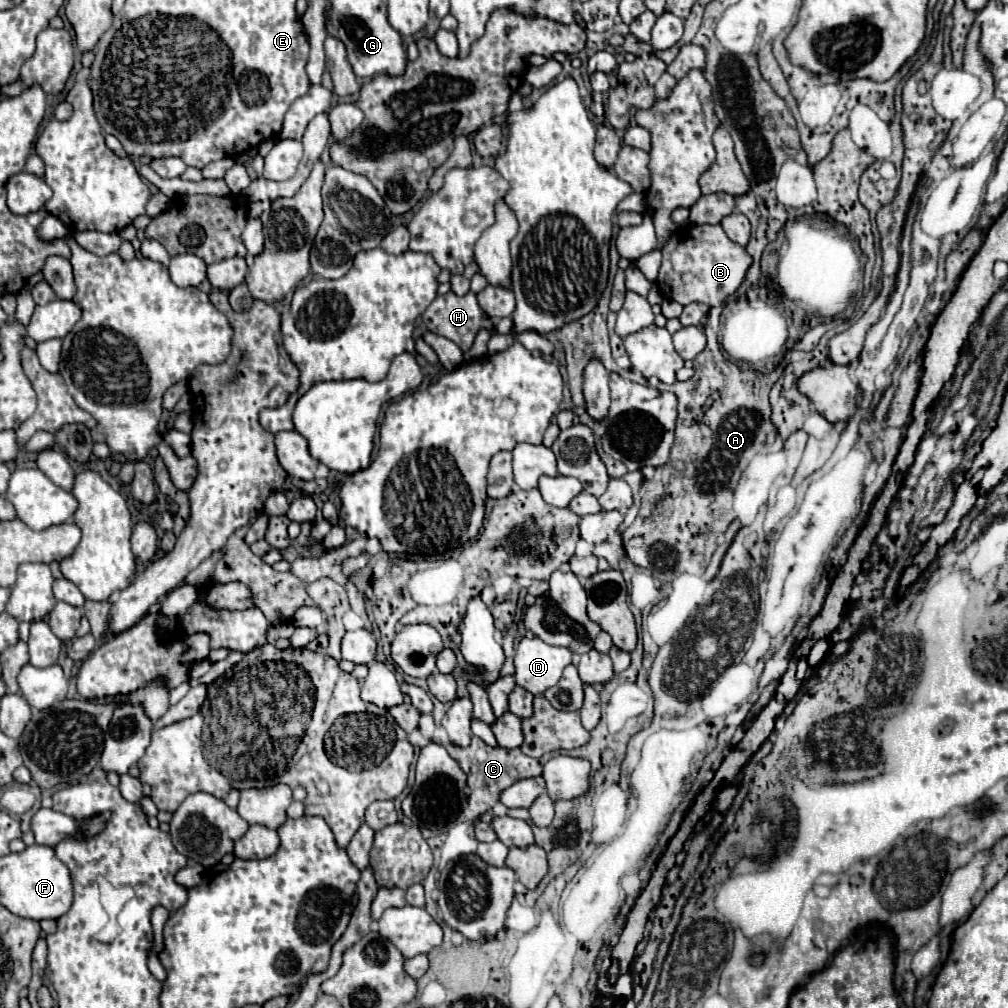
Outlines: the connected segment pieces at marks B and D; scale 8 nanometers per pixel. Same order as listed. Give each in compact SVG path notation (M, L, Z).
M691 224L691 226L679 228L677 232L673 232L669 244L665 244L661 252L663 252L663 264L657 278L659 290L667 298L683 306L691 302L719 306L729 294L733 294L739 288L747 268L751 266L751 260L745 248L729 240L725 230L719 224L715 226Z
M523 638L515 648L515 682L531 694L541 694L555 686L563 668L571 664L567 648L549 646L541 638Z

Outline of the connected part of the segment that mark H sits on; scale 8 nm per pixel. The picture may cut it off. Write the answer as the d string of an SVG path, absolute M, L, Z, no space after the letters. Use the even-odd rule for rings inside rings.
M453 292L441 294L423 314L423 322L429 332L449 338L463 352L473 346L473 340L481 328L493 328L491 318L483 314L473 292L467 292L465 296L457 296Z

